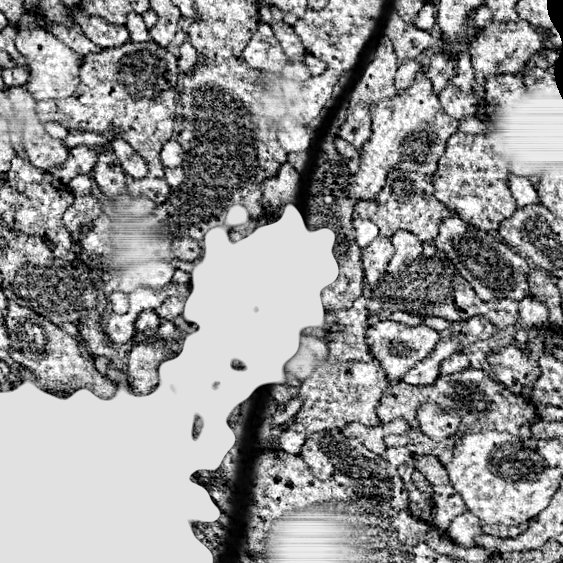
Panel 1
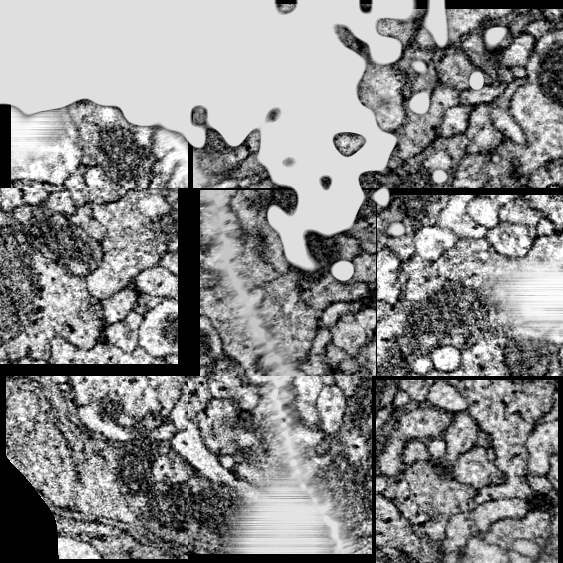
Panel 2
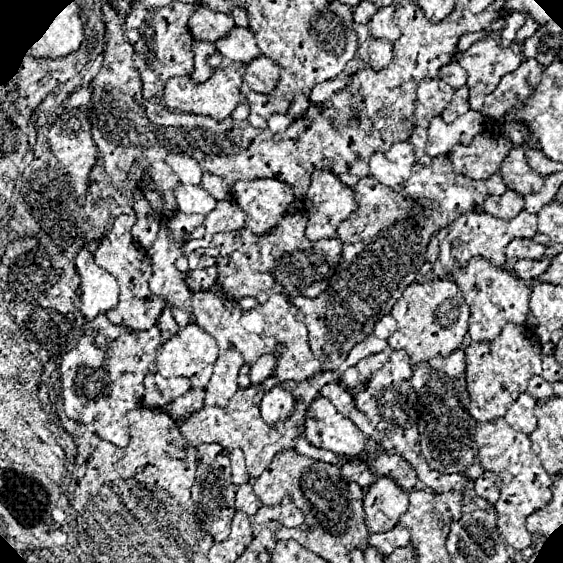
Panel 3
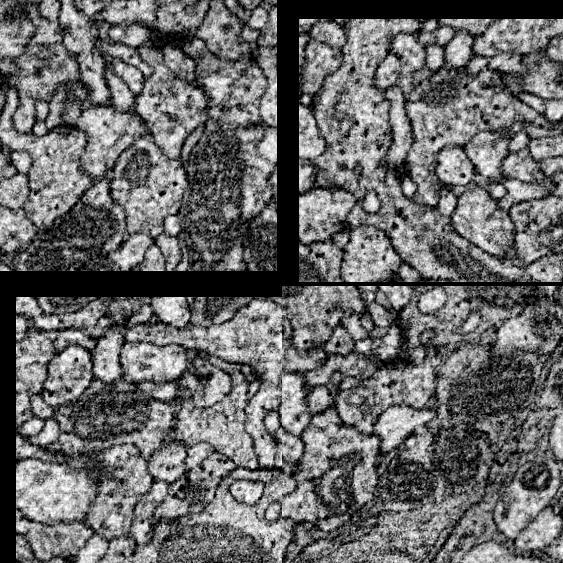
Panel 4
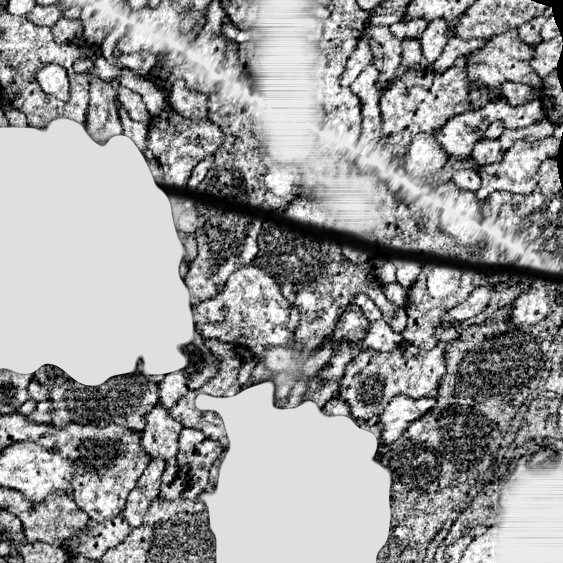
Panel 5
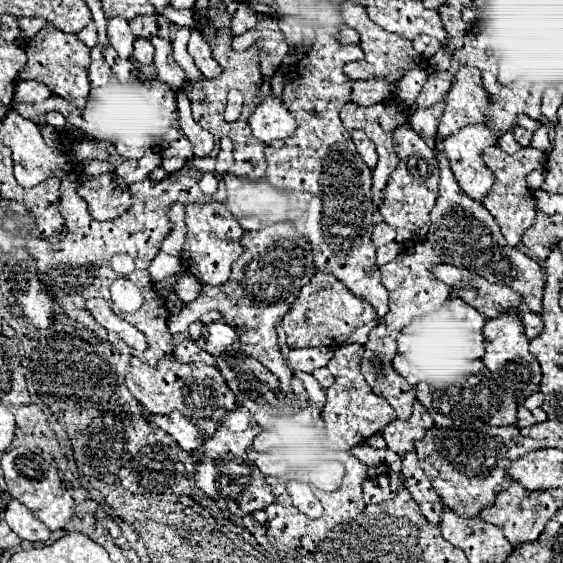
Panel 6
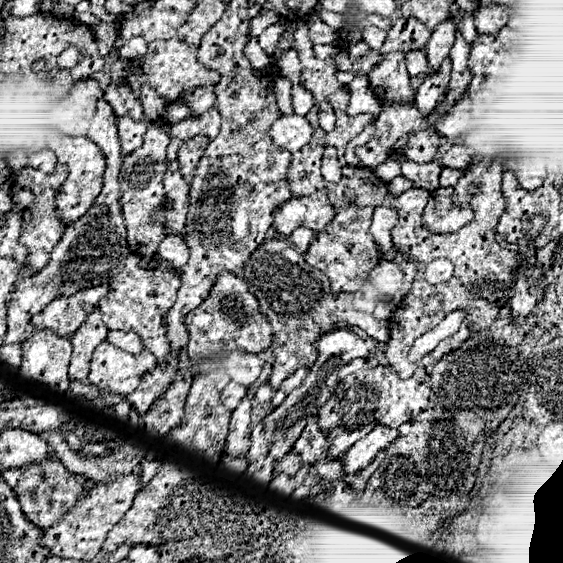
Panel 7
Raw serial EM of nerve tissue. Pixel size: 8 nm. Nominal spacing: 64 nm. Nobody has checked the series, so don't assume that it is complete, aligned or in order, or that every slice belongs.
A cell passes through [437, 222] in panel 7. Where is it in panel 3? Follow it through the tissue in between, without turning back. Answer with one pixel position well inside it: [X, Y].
[217, 97]

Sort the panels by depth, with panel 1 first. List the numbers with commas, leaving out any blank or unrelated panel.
1, 2, 3, 4, 5, 6, 7

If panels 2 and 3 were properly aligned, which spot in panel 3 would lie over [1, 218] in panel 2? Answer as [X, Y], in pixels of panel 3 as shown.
[203, 549]

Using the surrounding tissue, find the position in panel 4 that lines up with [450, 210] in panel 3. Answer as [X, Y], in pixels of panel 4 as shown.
[210, 99]

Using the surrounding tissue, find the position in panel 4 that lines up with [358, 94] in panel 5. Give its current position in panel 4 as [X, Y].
[384, 101]

